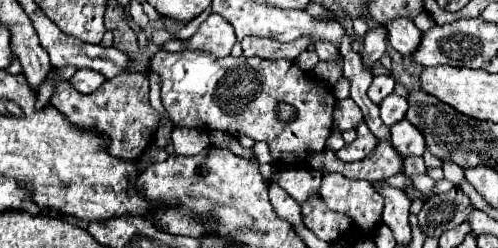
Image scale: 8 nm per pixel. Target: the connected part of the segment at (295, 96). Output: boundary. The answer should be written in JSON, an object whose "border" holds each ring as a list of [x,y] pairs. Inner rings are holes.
{"border":[[[159,51],[151,59],[151,71],[161,77],[161,101],[177,127],[209,127],[233,137],[247,135],[255,141],[265,141],[277,165],[293,165],[299,157],[307,161],[325,149],[325,141],[331,135],[335,109],[335,97],[329,93],[331,87],[313,79],[309,81],[307,73],[293,61],[269,61],[243,55],[217,59],[207,51]],[[281,103],[295,107],[299,117],[281,121],[277,117]]]}

